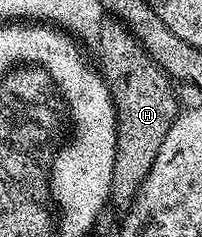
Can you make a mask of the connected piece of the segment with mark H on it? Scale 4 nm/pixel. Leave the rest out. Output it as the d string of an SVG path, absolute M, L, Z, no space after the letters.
M105 16L101 24L98 53L98 68L112 92L118 115L110 202L113 207L132 208L148 173L154 168L158 148L162 148L162 140L166 140L170 124L174 124L174 120L180 115L182 103L176 99L177 87L173 79L144 50L143 43L132 34L127 23L113 16Z

